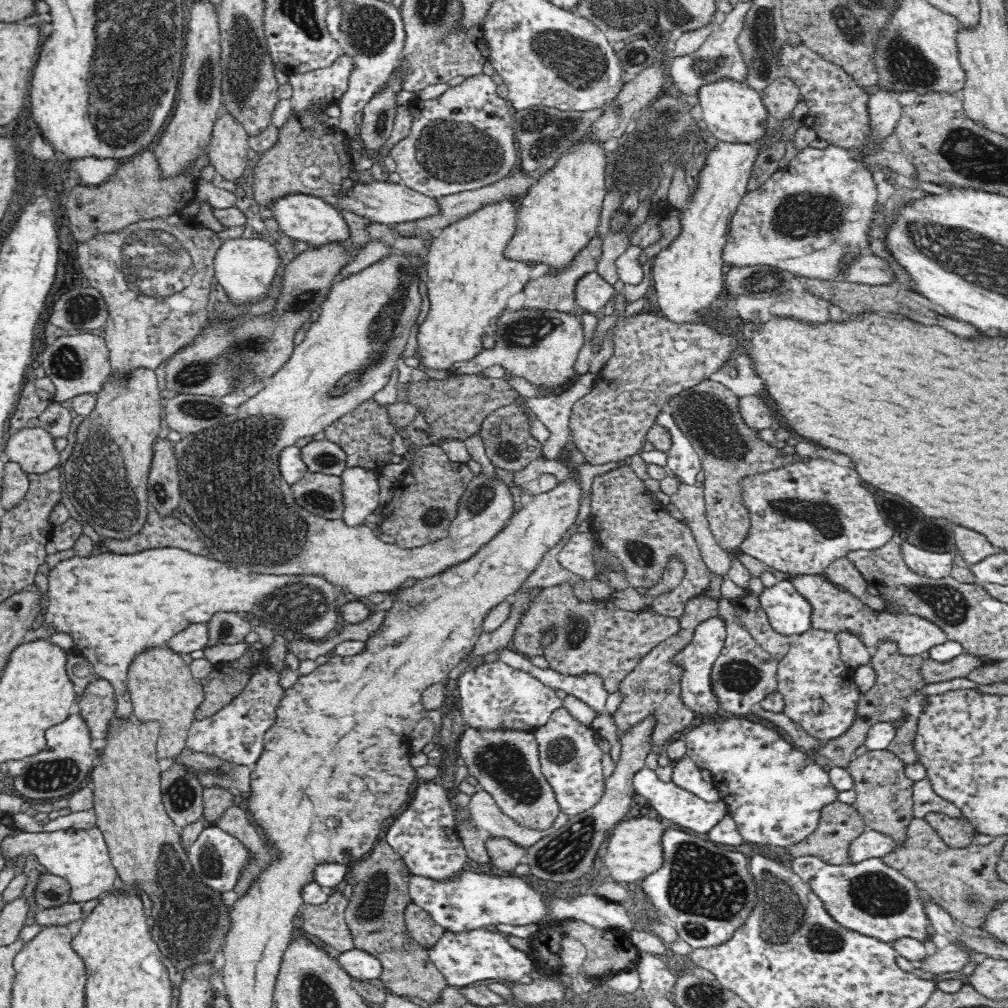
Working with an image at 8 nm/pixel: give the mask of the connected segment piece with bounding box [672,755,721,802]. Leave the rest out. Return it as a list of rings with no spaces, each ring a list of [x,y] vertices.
[[[686,755],[677,761],[673,768],[673,783],[686,792],[698,796],[706,802],[716,802],[720,799],[719,793],[712,782],[706,782],[700,773],[701,768]]]

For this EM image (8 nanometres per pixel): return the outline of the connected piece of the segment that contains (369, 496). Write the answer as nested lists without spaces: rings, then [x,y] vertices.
[[[360,467],[347,468],[341,474],[344,511],[341,520],[356,528],[365,525],[366,517],[378,508],[377,472]]]

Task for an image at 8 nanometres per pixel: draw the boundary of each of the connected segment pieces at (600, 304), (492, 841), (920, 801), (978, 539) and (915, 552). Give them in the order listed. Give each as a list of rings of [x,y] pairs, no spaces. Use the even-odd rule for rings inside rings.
[[[595,271],[578,278],[574,286],[574,301],[588,313],[600,314],[612,296],[614,296],[612,285],[604,281]]]
[[[487,838],[485,847],[490,857],[491,866],[503,871],[514,871],[514,868],[524,862],[527,850],[518,847],[506,838]]]
[[[923,779],[915,782],[913,788],[913,815],[924,818],[930,812],[944,813],[950,818],[964,817],[963,812],[954,804],[943,800],[933,792],[930,780]]]
[[[953,525],[951,531],[956,539],[959,555],[969,566],[984,561],[988,556],[996,555],[998,552],[998,548],[989,544],[983,534],[980,535],[960,525]]]
[[[908,542],[903,543],[901,546],[902,557],[910,570],[920,576],[936,580],[951,577],[953,556],[950,553],[928,552],[928,550],[922,550]]]

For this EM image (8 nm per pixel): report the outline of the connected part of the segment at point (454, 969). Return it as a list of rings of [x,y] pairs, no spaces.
[[[474,928],[466,932],[452,932],[445,930],[438,942],[428,949],[428,954],[434,966],[446,979],[450,987],[468,987],[478,980],[504,980],[519,982],[520,978],[529,975],[534,968],[534,959],[528,952],[512,947],[506,936],[489,930]]]

